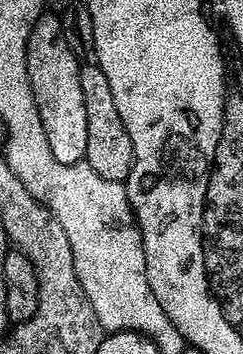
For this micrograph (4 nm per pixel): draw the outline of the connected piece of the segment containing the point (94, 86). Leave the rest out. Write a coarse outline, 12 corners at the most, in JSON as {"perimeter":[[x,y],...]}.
{"perimeter":[[82,65],[86,166],[124,182],[133,145],[103,68]]}

